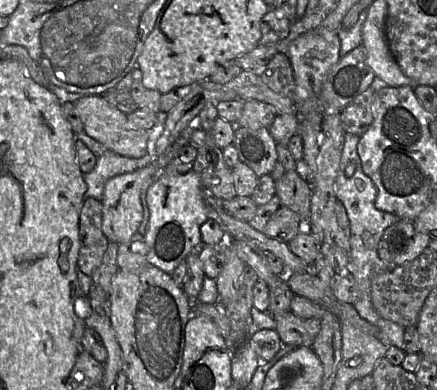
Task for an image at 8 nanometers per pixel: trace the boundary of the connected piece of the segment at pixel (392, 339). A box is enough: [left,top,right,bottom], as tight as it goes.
[335,133,405,350]

